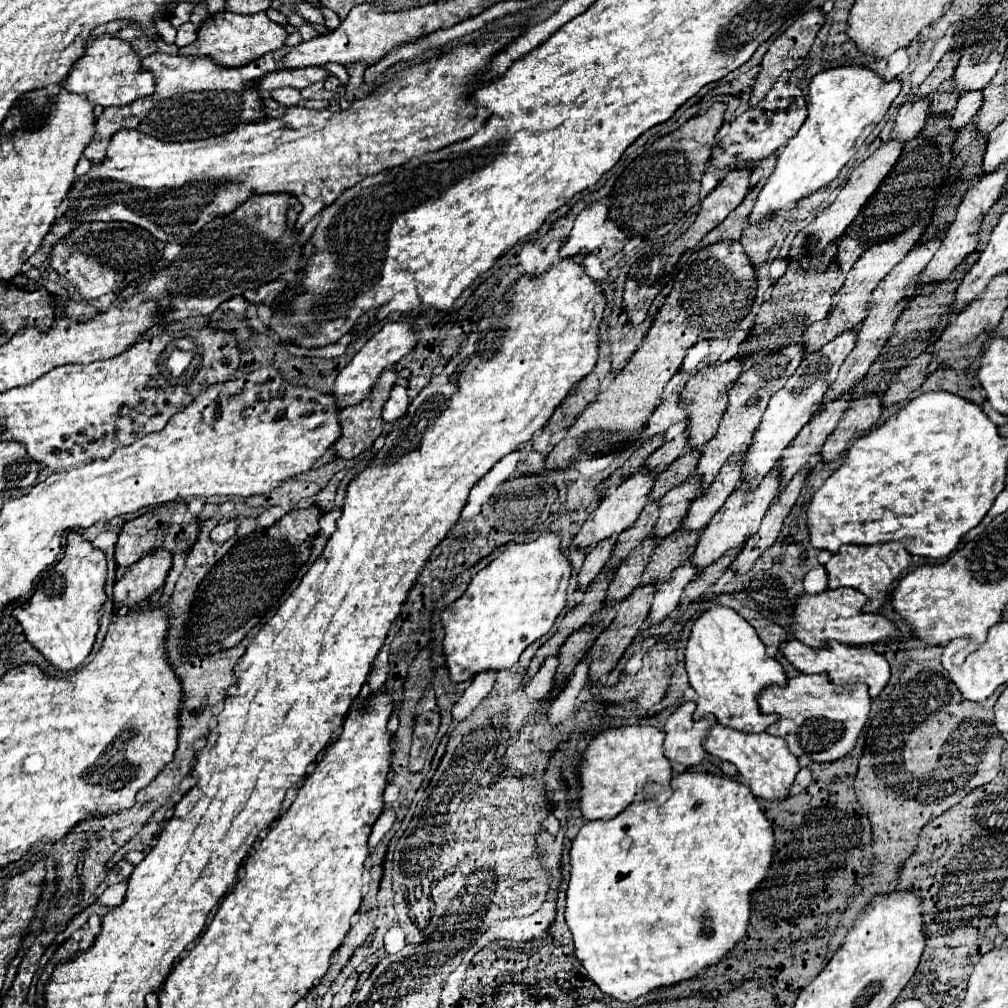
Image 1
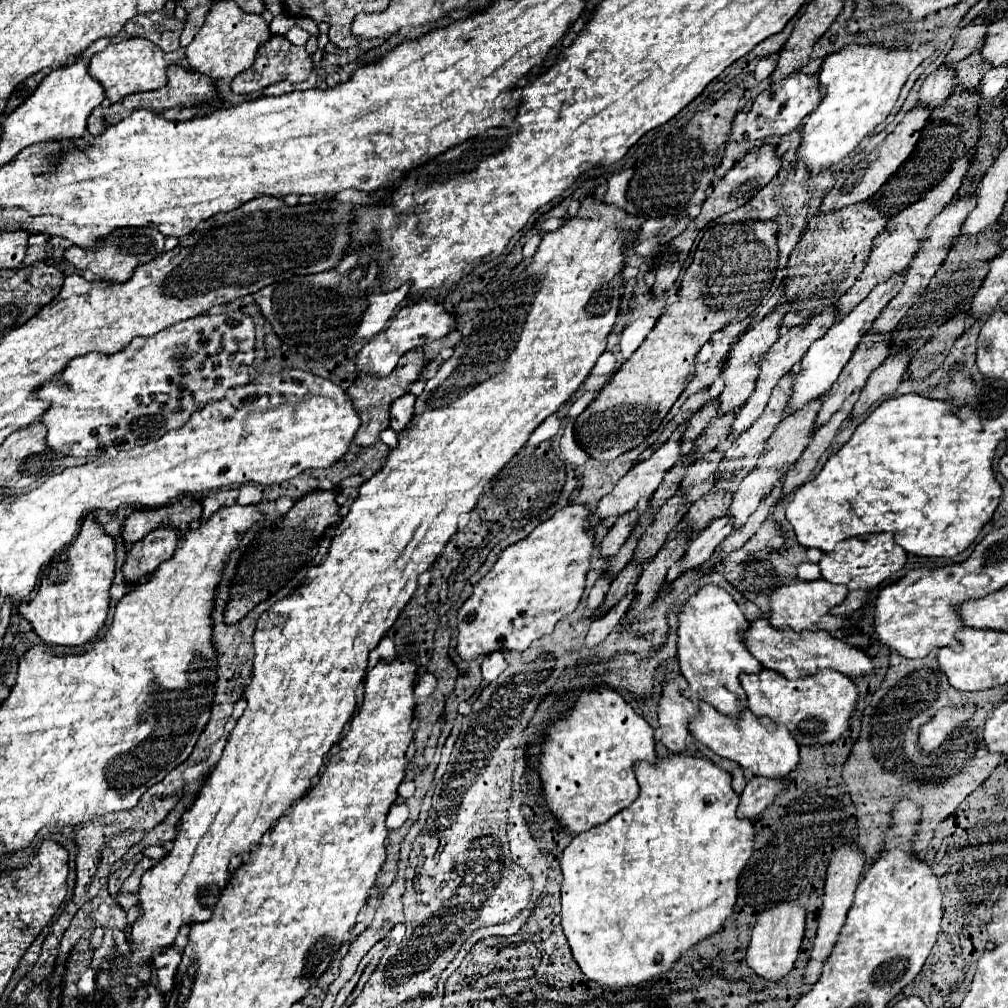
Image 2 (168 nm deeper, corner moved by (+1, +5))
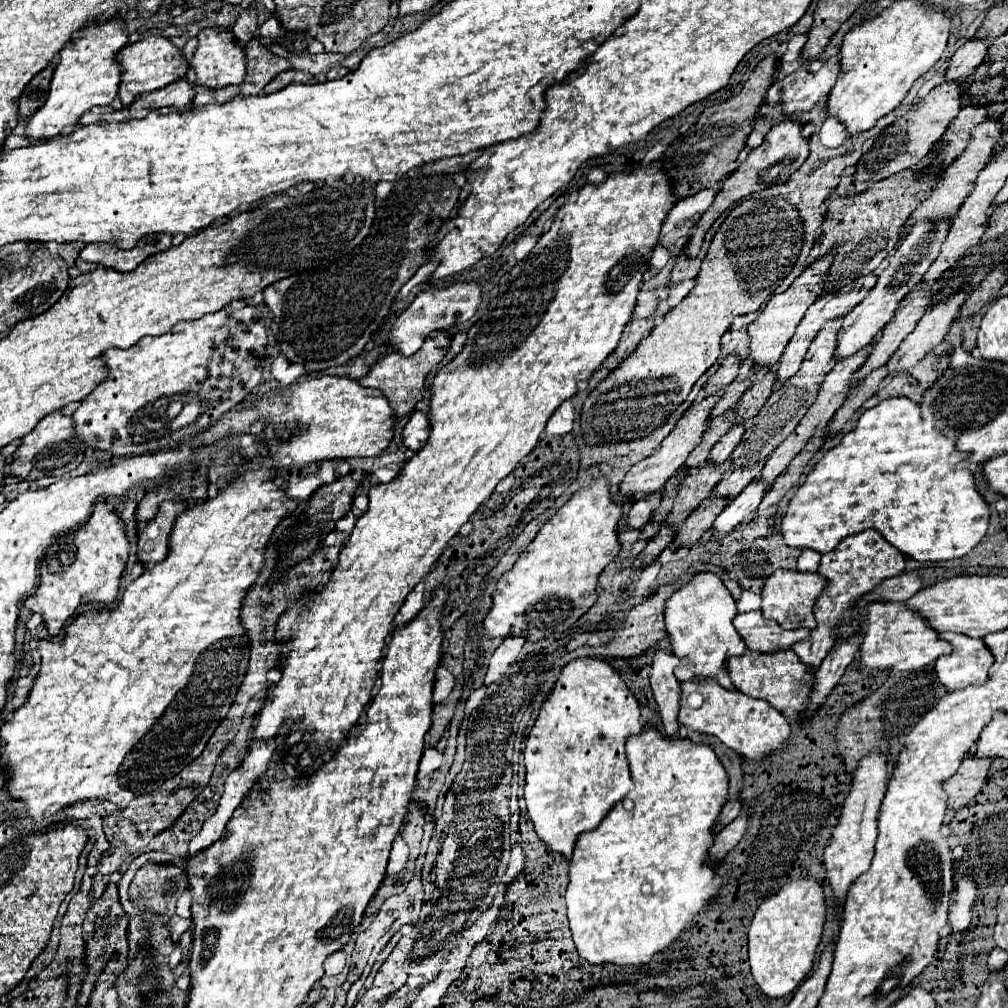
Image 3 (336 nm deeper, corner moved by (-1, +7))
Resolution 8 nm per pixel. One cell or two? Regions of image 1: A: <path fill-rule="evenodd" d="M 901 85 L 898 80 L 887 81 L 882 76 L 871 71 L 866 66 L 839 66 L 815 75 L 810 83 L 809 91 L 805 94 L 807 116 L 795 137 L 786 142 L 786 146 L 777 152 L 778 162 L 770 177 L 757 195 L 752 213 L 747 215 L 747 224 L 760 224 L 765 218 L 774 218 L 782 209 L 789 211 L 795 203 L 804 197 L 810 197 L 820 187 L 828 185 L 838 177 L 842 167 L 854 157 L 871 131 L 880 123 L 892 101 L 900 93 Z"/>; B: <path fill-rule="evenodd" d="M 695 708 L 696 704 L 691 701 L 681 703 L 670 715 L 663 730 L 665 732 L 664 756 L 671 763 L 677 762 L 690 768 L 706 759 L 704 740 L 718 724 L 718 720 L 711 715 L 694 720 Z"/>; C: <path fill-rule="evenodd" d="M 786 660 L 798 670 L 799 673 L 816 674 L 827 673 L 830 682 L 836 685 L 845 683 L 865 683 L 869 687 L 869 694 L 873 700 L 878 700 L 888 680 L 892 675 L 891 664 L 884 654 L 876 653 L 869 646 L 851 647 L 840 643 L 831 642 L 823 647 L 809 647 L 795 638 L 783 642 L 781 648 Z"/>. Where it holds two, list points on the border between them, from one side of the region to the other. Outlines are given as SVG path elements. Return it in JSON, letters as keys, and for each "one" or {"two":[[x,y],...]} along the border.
{"A":"one","B":"one","C":"one"}

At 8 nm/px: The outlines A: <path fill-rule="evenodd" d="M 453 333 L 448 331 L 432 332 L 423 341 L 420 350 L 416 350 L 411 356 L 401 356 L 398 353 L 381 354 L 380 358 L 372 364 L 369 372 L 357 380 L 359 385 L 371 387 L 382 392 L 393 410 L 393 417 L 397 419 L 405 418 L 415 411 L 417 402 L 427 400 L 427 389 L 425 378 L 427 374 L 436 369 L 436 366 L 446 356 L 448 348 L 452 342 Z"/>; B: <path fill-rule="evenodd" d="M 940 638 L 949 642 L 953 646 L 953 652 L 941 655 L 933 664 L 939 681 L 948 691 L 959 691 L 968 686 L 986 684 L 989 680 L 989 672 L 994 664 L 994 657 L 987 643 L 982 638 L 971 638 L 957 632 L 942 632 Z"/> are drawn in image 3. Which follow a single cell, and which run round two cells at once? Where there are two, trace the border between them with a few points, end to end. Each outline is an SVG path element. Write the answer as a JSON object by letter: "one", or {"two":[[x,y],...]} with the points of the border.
{"A":"one","B":"one"}

